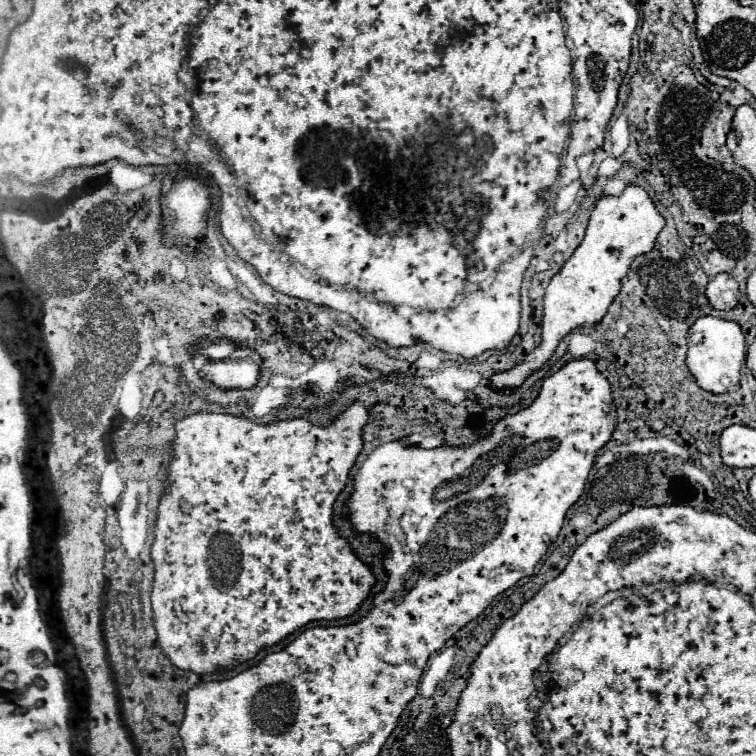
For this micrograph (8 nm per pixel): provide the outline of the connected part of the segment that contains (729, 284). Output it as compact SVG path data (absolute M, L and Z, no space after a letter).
M718 274L710 280L706 298L716 310L730 310L738 304L738 282L730 274Z

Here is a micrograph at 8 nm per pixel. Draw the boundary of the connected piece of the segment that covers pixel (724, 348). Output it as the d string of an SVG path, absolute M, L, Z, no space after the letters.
M702 316L690 326L686 364L700 388L714 394L722 394L738 386L744 360L746 360L746 342L742 336L742 328L736 322L720 320L714 316Z

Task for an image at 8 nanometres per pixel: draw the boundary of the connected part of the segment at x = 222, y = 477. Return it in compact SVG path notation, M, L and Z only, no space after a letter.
M354 402L334 424L322 428L312 426L308 420L296 418L286 422L276 422L268 426L254 424L250 420L232 414L210 414L200 412L182 418L176 424L176 440L172 442L172 462L168 472L168 492L160 498L158 522L154 528L152 562L156 568L154 588L152 588L152 608L154 608L154 628L158 634L158 644L174 666L182 670L192 670L196 674L214 672L218 668L232 668L236 662L254 658L264 646L274 646L288 634L306 626L314 620L336 620L350 616L370 594L374 586L374 576L368 566L364 566L354 554L350 544L336 534L332 524L332 504L342 492L348 472L362 450L362 426L368 422L368 410L364 404Z

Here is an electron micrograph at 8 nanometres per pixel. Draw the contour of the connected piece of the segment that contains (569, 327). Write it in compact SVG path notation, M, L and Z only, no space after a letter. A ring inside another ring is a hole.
M626 186L622 196L602 196L596 208L592 210L582 244L564 262L558 274L552 276L544 292L542 342L534 350L534 358L530 362L520 362L506 372L494 372L488 378L488 386L494 392L508 392L520 388L530 374L540 370L550 360L560 340L568 332L602 322L612 300L620 292L622 278L628 274L630 264L634 262L636 256L648 254L654 248L662 228L664 228L662 214L652 204L648 192L642 190L640 186Z

